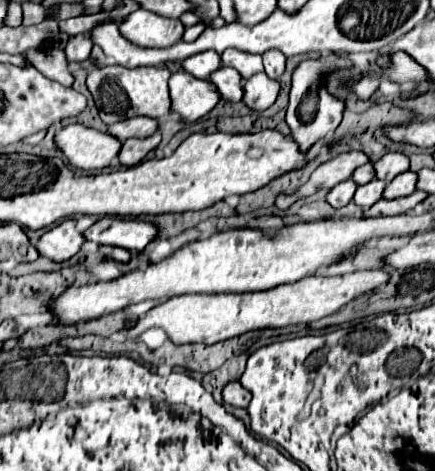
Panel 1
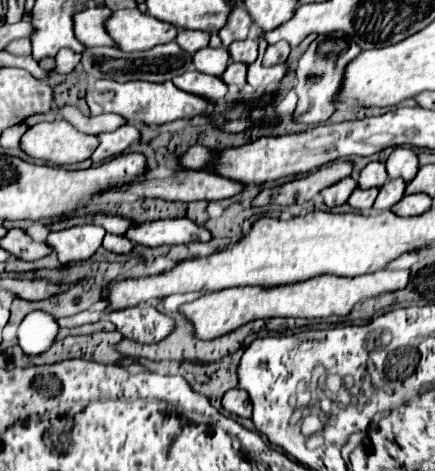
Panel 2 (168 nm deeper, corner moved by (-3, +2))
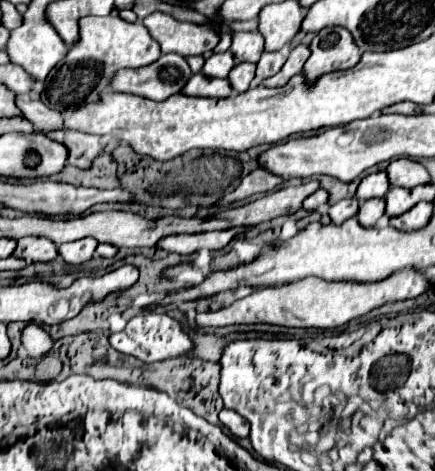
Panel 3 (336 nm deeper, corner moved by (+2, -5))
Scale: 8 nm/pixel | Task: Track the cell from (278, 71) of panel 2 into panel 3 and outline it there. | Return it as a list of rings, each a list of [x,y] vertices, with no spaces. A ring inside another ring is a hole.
[[[302,43],[302,45],[294,47],[294,51],[290,53],[290,57],[288,57],[288,61],[284,63],[284,67],[282,67],[276,75],[272,75],[270,79],[260,81],[260,85],[266,85],[266,87],[283,87],[296,73],[302,71],[302,65],[306,63],[308,55],[310,55],[308,45]]]

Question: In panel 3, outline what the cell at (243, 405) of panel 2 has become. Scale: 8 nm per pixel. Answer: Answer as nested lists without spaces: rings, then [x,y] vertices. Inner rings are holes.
[[[222,409],[220,411],[220,421],[222,421],[222,425],[226,425],[230,431],[232,431],[232,435],[236,435],[236,437],[246,437],[248,435],[248,431],[250,431],[250,423],[242,417],[242,415],[238,415],[236,411],[232,411],[232,409]]]

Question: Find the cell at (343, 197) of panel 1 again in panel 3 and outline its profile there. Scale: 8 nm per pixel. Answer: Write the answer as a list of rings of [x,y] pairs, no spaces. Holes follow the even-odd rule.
[[[318,189],[316,193],[312,193],[310,197],[306,197],[306,201],[304,201],[304,209],[308,209],[308,211],[316,211],[316,209],[320,209],[320,207],[324,207],[324,205],[328,205],[328,199],[330,199],[330,195],[328,195],[328,191],[326,189]]]

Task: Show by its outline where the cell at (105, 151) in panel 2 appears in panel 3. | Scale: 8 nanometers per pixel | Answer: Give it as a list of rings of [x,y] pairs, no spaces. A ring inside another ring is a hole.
[[[54,131],[50,133],[58,143],[68,145],[70,149],[70,157],[68,163],[80,169],[90,169],[92,161],[104,151],[104,143],[100,143],[98,135],[88,135],[88,133],[80,133],[80,131]]]

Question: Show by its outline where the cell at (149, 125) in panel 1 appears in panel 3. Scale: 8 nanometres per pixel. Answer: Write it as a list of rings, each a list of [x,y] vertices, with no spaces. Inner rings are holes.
[[[18,95],[16,103],[20,103],[20,111],[24,111],[24,117],[34,123],[36,131],[58,131],[64,129],[64,121],[60,111],[54,111],[46,107],[42,101],[30,101],[28,97],[24,99]]]

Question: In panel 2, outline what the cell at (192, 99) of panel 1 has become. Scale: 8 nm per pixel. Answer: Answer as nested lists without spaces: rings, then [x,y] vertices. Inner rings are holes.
[[[185,72],[173,80],[173,84],[185,92],[203,96],[207,100],[219,102],[227,94],[227,84],[219,76],[209,76],[201,72]]]

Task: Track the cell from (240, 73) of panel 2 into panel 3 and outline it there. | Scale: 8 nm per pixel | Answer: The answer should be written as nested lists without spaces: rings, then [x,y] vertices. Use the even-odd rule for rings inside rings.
[[[238,63],[238,65],[234,65],[230,75],[228,75],[228,81],[230,81],[232,89],[236,93],[246,91],[250,87],[250,81],[254,79],[254,71],[256,71],[254,63]]]

